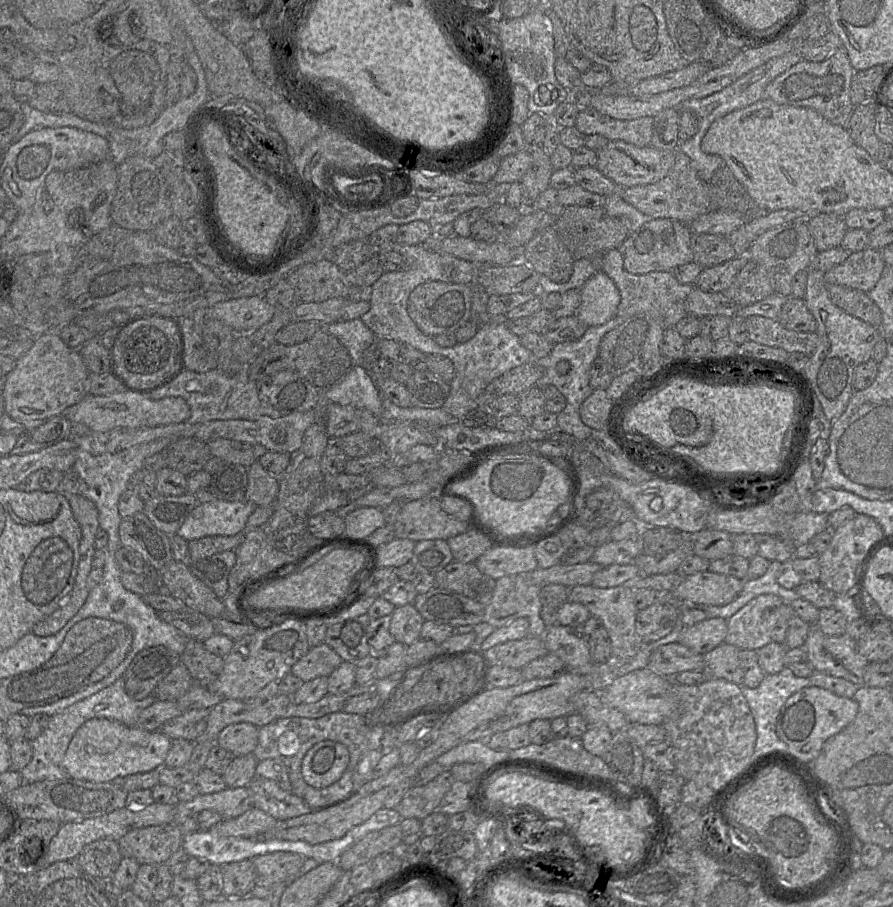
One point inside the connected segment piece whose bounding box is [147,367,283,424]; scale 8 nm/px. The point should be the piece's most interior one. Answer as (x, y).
(213, 395)

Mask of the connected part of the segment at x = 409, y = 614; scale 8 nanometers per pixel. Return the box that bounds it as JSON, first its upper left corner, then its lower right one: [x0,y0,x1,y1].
[390,604,423,646]

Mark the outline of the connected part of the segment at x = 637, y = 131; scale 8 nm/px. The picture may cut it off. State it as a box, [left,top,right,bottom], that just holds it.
[575,107,653,147]

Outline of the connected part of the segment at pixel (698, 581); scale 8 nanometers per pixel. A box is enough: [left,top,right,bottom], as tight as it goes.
[671,571,744,606]

